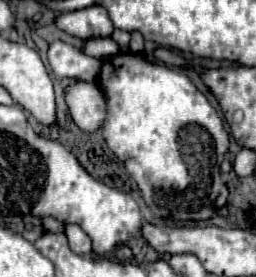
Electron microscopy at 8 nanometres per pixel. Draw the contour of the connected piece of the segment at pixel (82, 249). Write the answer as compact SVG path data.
M66 225L66 227L64 227L64 235L68 237L70 249L72 249L76 255L92 255L90 237L88 237L78 225Z

